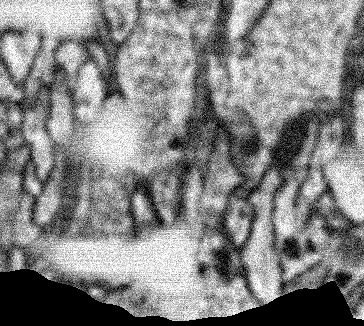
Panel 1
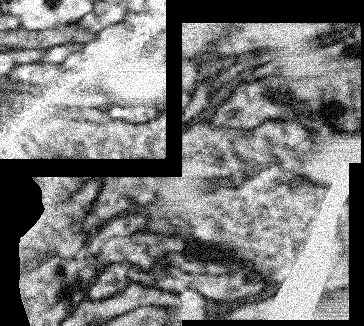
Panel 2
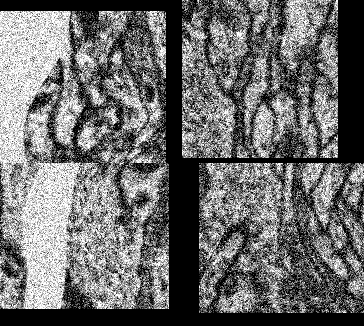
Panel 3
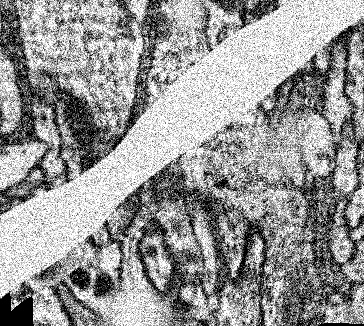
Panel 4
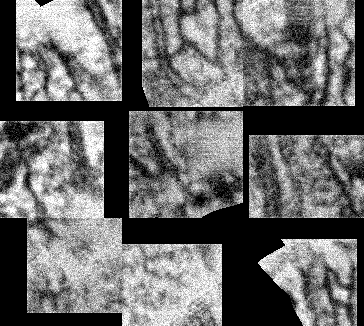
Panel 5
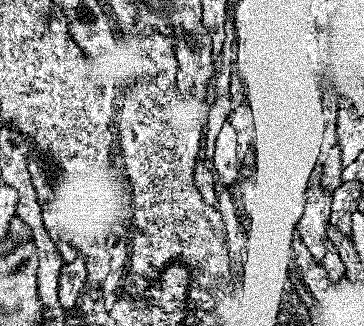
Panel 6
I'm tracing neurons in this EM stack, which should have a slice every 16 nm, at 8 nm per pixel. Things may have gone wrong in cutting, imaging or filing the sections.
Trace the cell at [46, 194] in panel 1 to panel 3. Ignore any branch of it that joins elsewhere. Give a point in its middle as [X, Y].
[327, 255]

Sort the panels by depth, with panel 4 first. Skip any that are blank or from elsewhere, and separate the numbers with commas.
4, 1, 5, 2, 6, 3

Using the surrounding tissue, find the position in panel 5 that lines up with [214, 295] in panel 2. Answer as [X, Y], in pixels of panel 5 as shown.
[345, 7]

